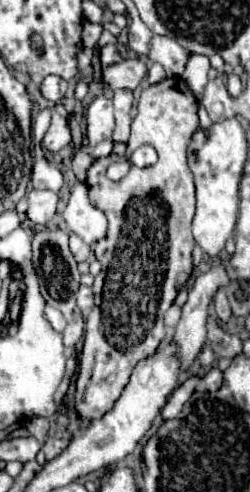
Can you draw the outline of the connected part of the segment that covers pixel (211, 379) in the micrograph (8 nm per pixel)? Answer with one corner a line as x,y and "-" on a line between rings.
212,367
204,377
204,385
208,391
218,391
222,385
222,371
218,367

